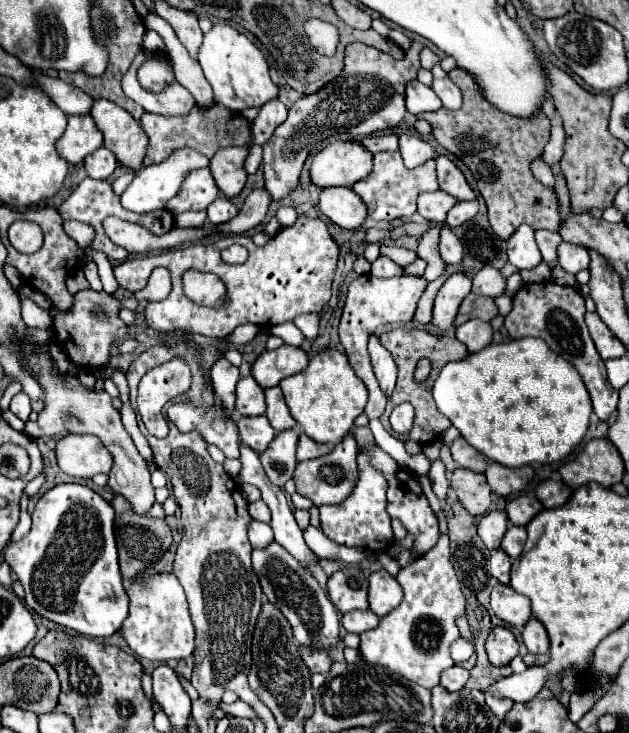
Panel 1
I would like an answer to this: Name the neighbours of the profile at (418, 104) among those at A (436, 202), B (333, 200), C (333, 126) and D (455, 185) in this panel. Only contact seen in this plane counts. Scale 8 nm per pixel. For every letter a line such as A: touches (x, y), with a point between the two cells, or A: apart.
A: apart
B: apart
C: touches (405, 96)
D: apart

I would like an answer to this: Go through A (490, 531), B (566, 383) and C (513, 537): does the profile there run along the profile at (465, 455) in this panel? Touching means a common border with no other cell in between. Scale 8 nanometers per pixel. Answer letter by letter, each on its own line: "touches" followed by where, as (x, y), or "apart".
A: apart
B: touches (475, 448)
C: apart

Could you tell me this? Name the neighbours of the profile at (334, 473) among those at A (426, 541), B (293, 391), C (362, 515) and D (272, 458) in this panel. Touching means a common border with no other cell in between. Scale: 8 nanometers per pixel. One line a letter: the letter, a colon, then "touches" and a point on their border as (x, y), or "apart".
A: touches (355, 439)
B: touches (342, 439)
C: touches (352, 487)
D: touches (294, 469)

